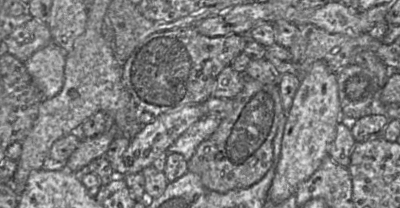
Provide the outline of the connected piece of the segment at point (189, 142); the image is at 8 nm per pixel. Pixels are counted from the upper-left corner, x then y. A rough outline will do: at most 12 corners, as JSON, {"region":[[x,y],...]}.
{"region":[[203,117],[167,150],[188,162],[198,145],[218,128],[219,119]]}

